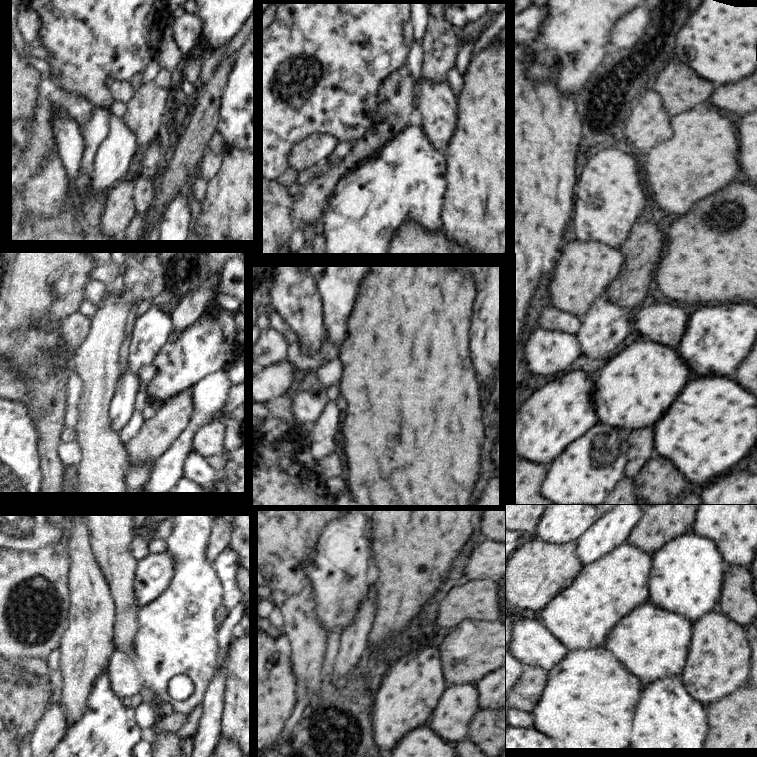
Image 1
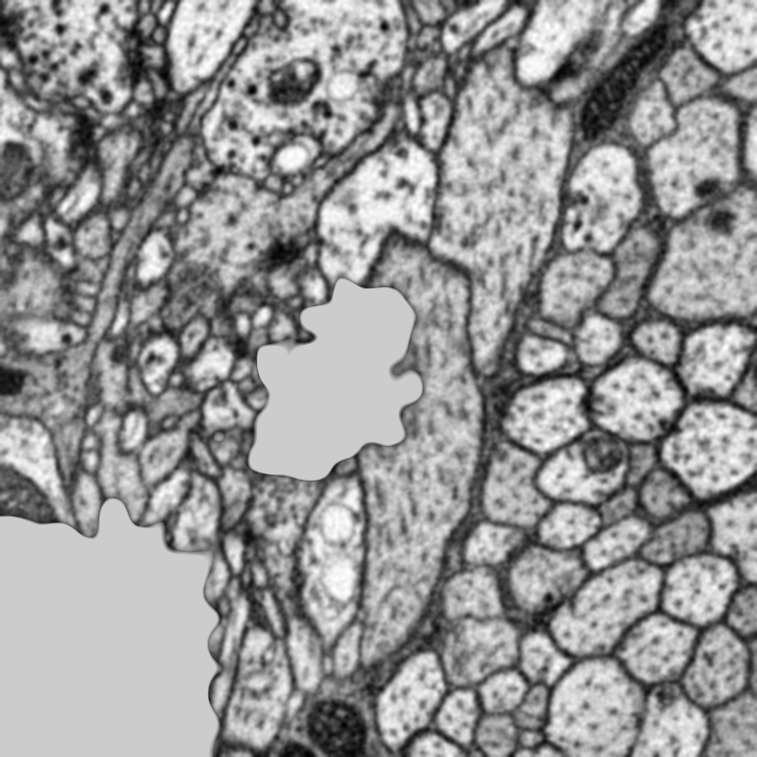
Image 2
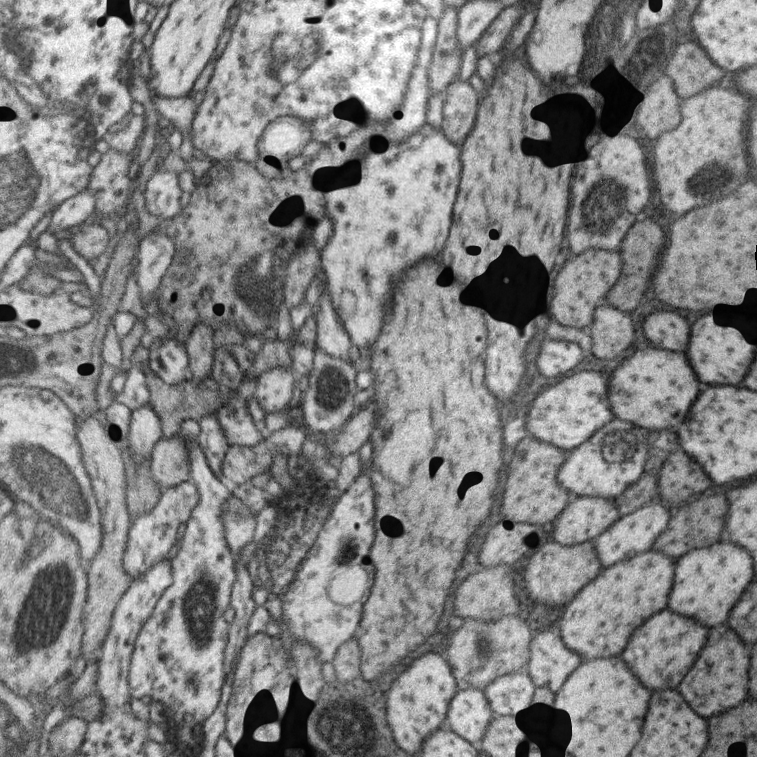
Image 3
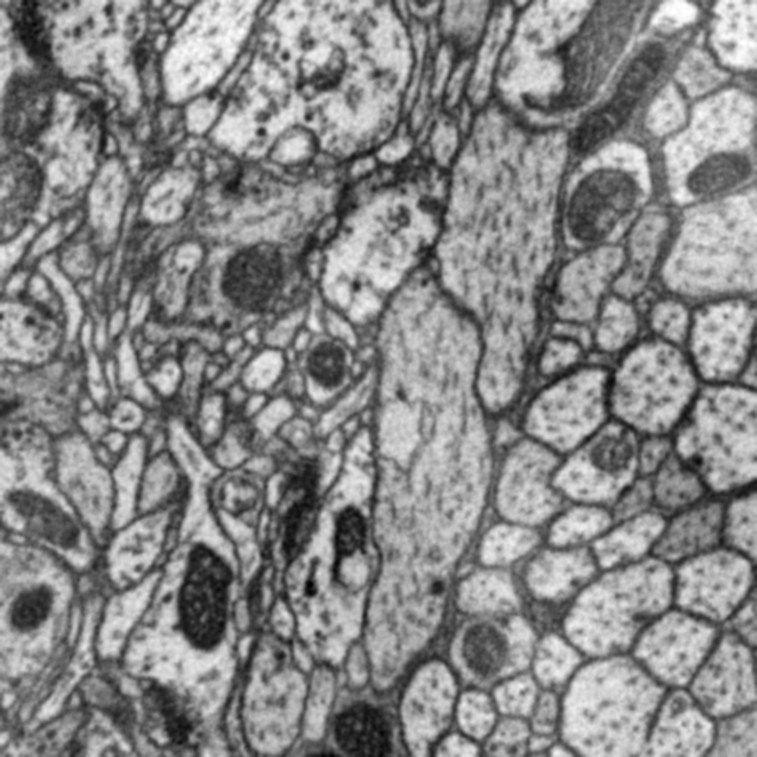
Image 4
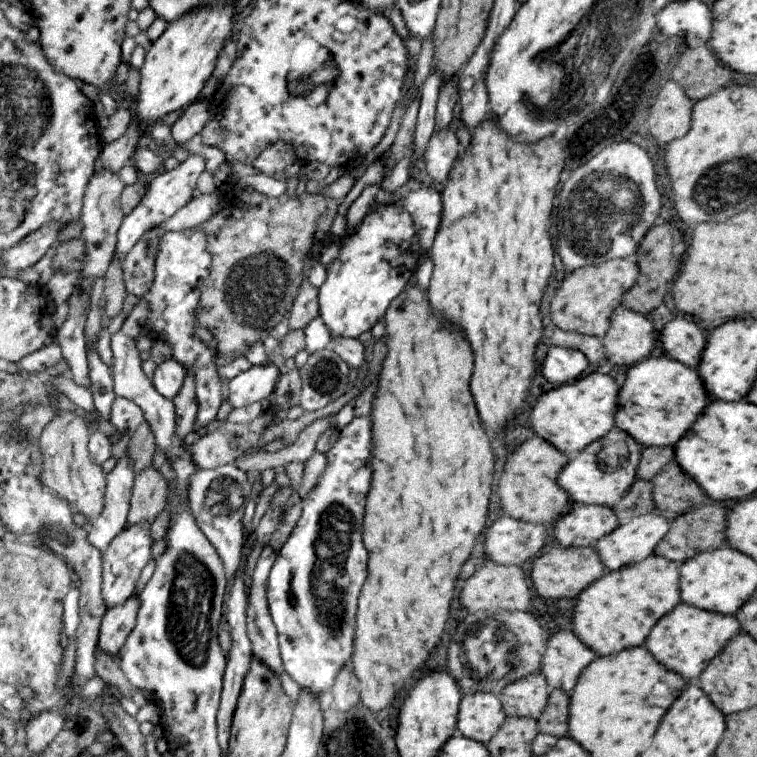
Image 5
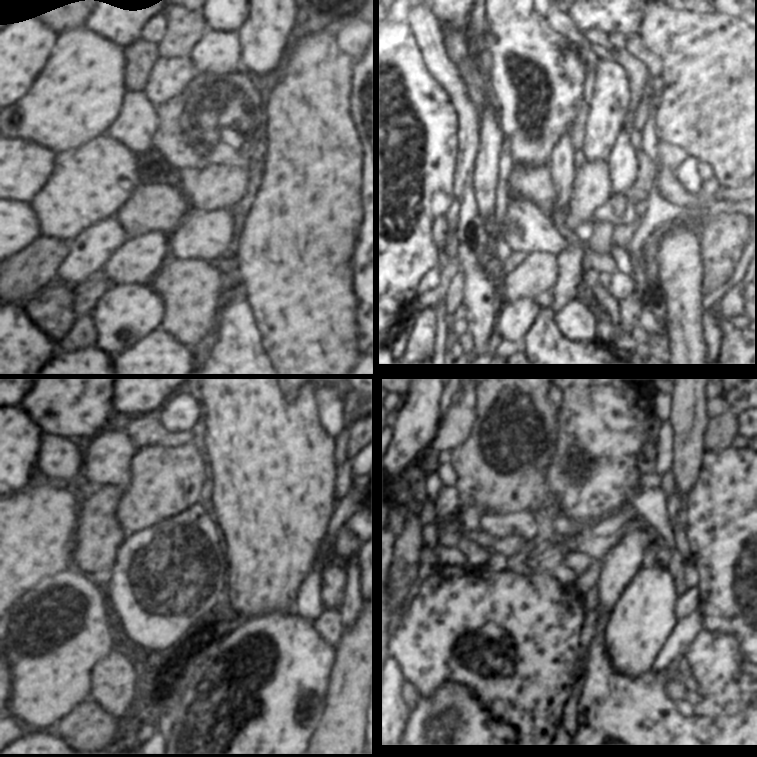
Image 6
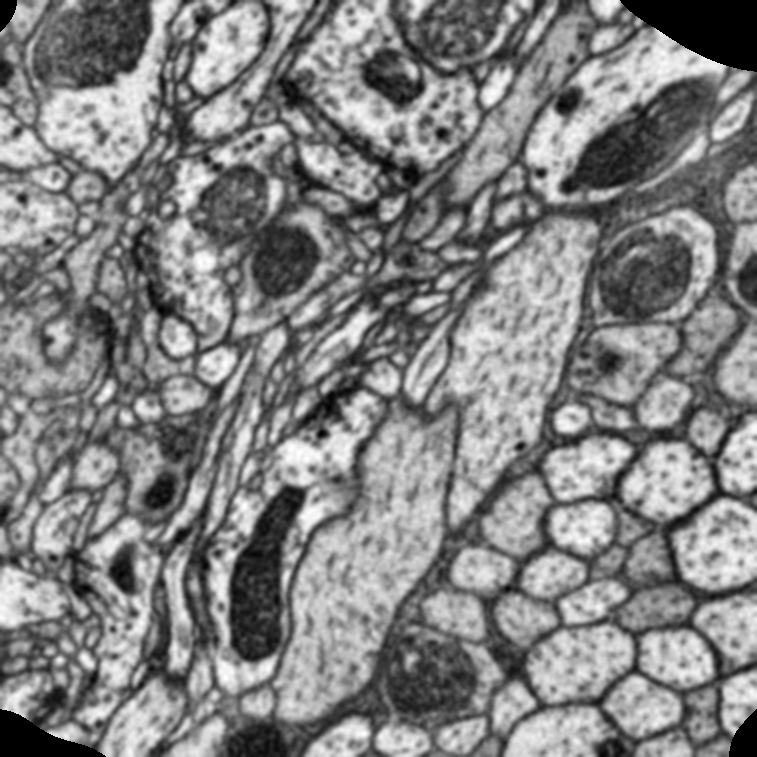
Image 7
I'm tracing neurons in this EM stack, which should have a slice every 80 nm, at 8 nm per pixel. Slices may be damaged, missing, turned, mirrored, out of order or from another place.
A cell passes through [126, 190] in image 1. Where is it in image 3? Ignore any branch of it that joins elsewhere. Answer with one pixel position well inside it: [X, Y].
[93, 240]

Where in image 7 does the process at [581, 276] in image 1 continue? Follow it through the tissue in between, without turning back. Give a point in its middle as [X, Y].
[618, 364]

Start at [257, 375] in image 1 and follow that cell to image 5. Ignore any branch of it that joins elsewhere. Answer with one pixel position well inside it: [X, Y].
[253, 386]

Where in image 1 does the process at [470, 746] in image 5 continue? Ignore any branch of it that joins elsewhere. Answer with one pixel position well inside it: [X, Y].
[421, 752]

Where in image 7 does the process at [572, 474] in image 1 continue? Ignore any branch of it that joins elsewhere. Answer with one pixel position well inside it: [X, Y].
[584, 529]

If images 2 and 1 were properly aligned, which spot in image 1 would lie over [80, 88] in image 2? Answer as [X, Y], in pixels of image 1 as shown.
[109, 61]

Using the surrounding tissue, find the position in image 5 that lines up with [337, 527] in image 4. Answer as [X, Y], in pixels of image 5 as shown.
[322, 529]

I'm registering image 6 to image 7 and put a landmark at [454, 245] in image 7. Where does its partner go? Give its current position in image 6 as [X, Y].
[365, 528]

